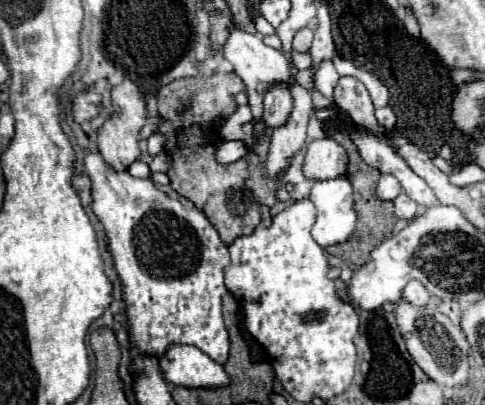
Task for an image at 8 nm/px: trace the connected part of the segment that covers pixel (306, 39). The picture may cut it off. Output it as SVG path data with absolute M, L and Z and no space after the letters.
M300 30L296 36L294 36L294 42L292 42L292 48L298 50L298 52L308 52L310 50L310 44L312 44L312 30Z

